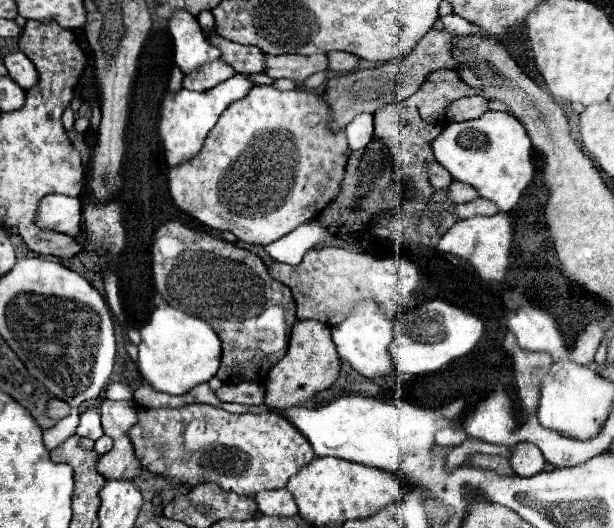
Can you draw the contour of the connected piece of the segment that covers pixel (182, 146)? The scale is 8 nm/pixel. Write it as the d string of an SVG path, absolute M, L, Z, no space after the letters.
M235 74L231 80L225 80L223 84L215 86L211 92L189 92L185 88L181 88L177 92L167 93L161 107L159 136L169 166L187 162L189 156L197 154L199 148L203 146L209 130L215 126L217 118L223 114L223 110L229 108L233 102L245 98L251 92L251 88L255 88L255 86L257 84L251 78Z

